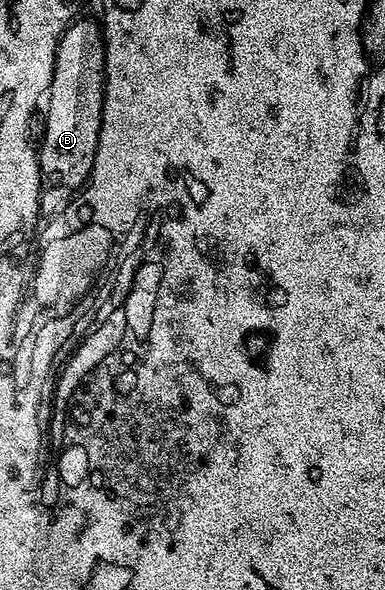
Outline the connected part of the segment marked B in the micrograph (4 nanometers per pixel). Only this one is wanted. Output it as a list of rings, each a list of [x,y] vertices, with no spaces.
[[[76,19],[68,25],[55,52],[55,67],[51,88],[45,94],[47,118],[43,121],[43,142],[38,142],[39,177],[47,177],[47,185],[59,193],[59,189],[71,189],[83,181],[87,165],[91,165],[91,149],[95,149],[95,125],[99,125],[99,96],[103,94],[103,54],[105,42],[98,24]]]

